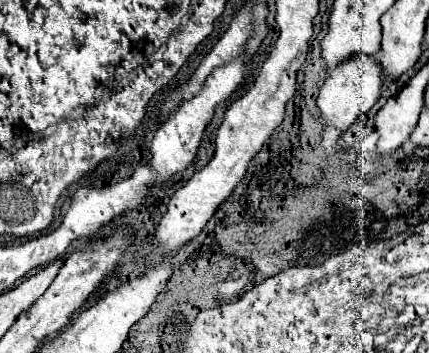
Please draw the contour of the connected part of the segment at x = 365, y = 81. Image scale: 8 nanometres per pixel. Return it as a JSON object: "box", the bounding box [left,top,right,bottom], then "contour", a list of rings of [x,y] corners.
{"box":[317,57,383,133],"contour":[[[351,57],[351,61],[345,61],[337,65],[327,81],[323,83],[319,95],[317,95],[317,107],[323,117],[323,127],[335,127],[339,133],[345,133],[351,123],[361,115],[367,113],[379,99],[381,87],[383,87],[383,73],[377,57]]]}

